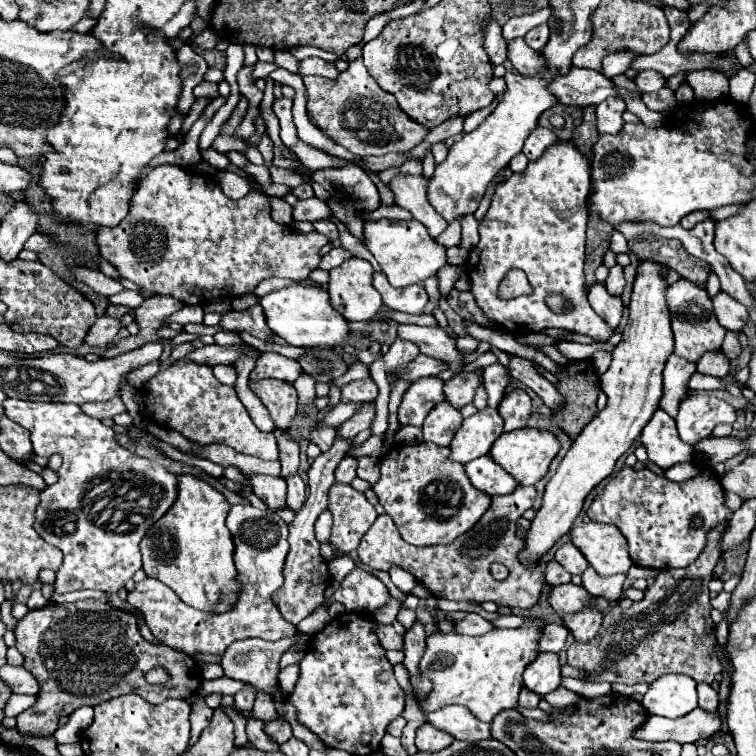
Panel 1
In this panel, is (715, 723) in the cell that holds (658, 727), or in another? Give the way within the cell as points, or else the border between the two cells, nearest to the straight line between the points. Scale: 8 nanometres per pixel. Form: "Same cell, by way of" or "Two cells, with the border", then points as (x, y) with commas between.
Same cell, by way of (686, 726)

